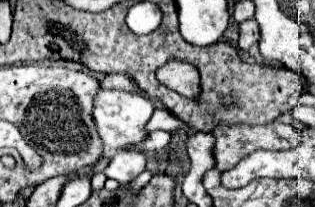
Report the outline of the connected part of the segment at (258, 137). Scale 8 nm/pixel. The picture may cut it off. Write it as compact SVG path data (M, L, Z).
M268 123L268 125L216 125L216 169L228 171L238 165L240 159L256 149L286 151L298 145L298 131L292 125Z

